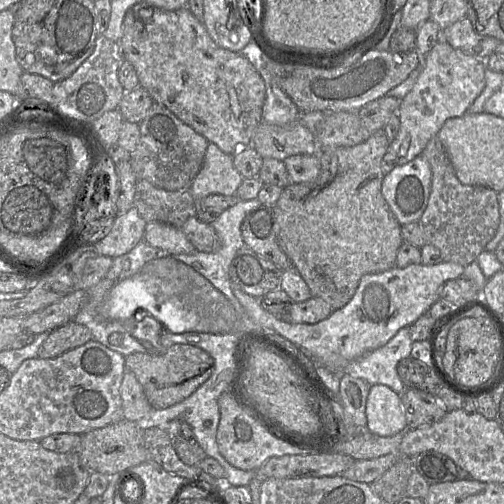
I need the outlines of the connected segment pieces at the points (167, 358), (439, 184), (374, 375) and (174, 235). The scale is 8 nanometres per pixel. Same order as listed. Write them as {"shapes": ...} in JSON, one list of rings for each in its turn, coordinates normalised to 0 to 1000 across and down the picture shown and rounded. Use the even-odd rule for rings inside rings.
{"shapes":[[[[347,683],[317,700],[262,700],[248,708],[248,726],[268,742],[302,810],[325,812],[383,782],[419,746],[425,712],[391,687]]],[[[867,268],[853,276],[839,308],[857,341],[849,405],[833,435],[847,484],[857,484],[873,498],[879,518],[925,530],[946,516],[988,456],[988,383],[972,373],[917,365]]],[[[800,649],[762,687],[692,718],[683,740],[720,752],[734,764],[766,764],[796,786],[804,778],[804,764],[790,744],[788,726],[794,714],[815,706],[817,683],[812,649]]],[[[321,440],[290,442],[284,476],[302,490],[343,504],[373,504],[387,498],[357,450]]]]}

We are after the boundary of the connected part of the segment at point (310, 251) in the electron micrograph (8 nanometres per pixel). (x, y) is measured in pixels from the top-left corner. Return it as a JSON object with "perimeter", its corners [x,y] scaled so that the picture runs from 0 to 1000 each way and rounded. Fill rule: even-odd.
{"perimeter":[[[758,256],[740,262],[726,280],[704,290],[631,294],[631,351],[621,361],[577,363],[562,373],[544,407],[556,492],[611,565],[617,585],[649,599],[659,619],[683,609],[698,593],[722,546],[762,540],[782,530],[800,482],[798,448],[758,385],[758,319],[770,292],[772,278]]]}

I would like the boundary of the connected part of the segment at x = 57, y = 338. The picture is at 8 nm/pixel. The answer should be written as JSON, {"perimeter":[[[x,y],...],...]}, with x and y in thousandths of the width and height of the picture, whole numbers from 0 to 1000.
{"perimeter":[[[137,637],[99,657],[93,673],[77,692],[75,708],[83,712],[111,710],[125,700],[167,685],[183,673],[177,651]]]}

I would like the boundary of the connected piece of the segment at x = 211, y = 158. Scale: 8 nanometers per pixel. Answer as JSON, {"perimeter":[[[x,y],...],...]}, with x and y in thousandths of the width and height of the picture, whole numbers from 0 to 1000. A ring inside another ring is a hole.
{"perimeter":[[[415,282],[403,325],[377,379],[387,399],[419,385],[468,387],[482,351],[468,335],[460,308]]]}

